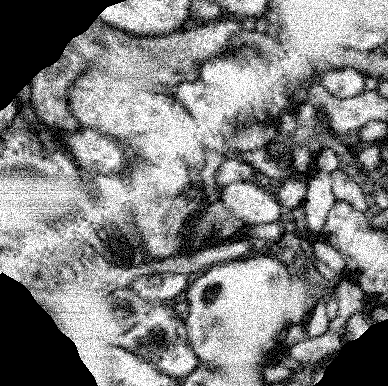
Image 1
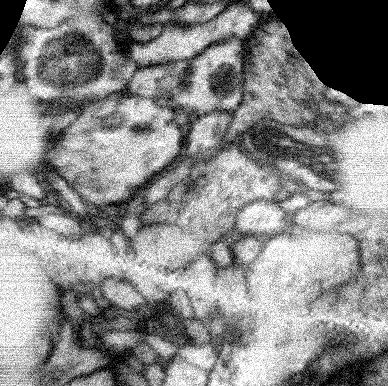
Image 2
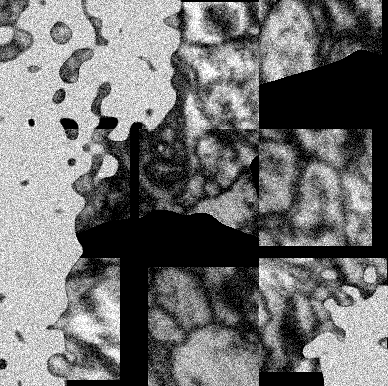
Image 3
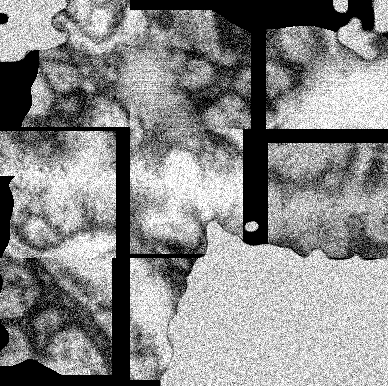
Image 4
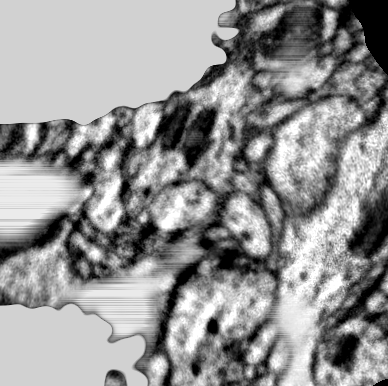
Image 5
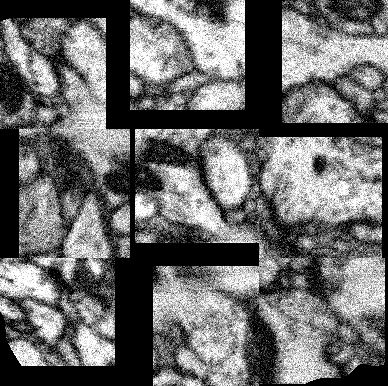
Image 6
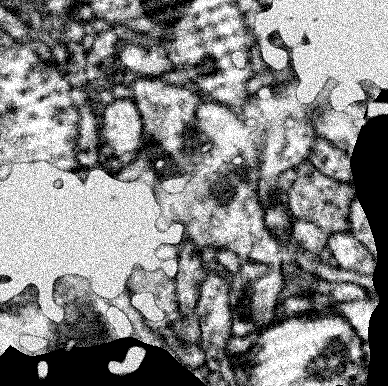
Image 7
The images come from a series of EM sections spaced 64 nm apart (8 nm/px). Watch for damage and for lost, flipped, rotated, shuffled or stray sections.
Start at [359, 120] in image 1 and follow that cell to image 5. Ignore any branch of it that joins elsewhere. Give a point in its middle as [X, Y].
[254, 350]

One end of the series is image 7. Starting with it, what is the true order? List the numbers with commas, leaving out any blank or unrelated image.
7, 6, 5, 4, 3, 2, 1

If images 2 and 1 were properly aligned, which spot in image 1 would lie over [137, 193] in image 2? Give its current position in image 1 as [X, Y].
[253, 255]

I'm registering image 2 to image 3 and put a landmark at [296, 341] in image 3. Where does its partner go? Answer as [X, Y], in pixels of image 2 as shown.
[133, 353]

